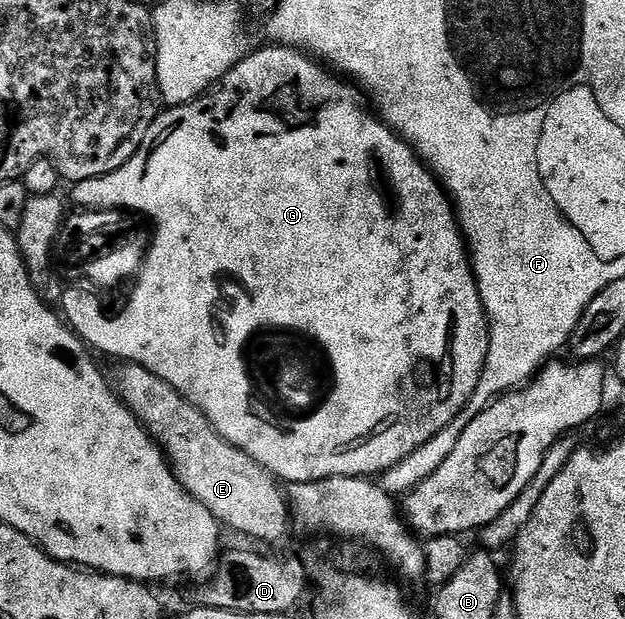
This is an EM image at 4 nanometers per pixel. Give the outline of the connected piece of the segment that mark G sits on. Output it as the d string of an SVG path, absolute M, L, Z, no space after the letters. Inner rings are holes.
M272 43L270 47L259 48L256 52L255 49L248 51L242 60L238 60L223 75L218 84L200 96L198 100L191 100L187 104L177 104L160 111L149 126L141 146L135 151L133 158L129 158L129 162L125 162L125 166L104 176L80 180L72 187L75 189L72 190L71 196L80 204L78 206L80 209L99 210L103 215L103 232L99 232L99 236L91 236L91 240L87 240L87 248L83 248L83 256L87 256L87 268L83 268L83 280L79 280L79 284L68 283L66 285L61 301L61 315L71 331L77 333L83 339L84 344L94 349L96 353L104 352L107 356L116 356L119 362L139 364L145 370L157 374L157 378L169 382L169 386L173 386L173 390L181 393L190 404L197 406L197 410L201 410L201 414L205 414L205 418L209 418L211 425L219 431L224 439L238 450L249 454L249 457L255 459L280 481L293 485L324 480L330 476L375 478L387 472L397 462L401 462L401 458L413 454L413 450L425 446L425 442L429 442L429 438L433 438L433 434L445 430L445 426L449 426L456 414L469 402L469 398L477 390L477 382L481 378L485 358L489 354L487 315L483 309L481 294L477 290L475 272L471 269L471 257L463 239L463 231L459 229L459 217L455 215L455 205L451 203L446 188L436 180L434 172L420 160L403 137L397 135L389 124L383 123L370 107L365 106L360 93L346 79L340 78L334 71L324 67L316 57L301 52L298 48L289 48L276 43ZM115 203L123 203L123 208L127 208L127 220L119 220L119 212L115 212ZM131 208L135 208L135 212L145 210L149 226L146 224L139 228L139 224L135 224L135 220L131 220ZM103 260L111 260L111 264L115 264L115 272L134 273L135 283L130 294L131 309L116 308L116 306L103 308L103 304L115 305L120 300L118 296L111 296L111 300L107 300L107 292L103 292L103 288L107 288L107 276L103 276L103 272L99 272L99 268L103 268Z

